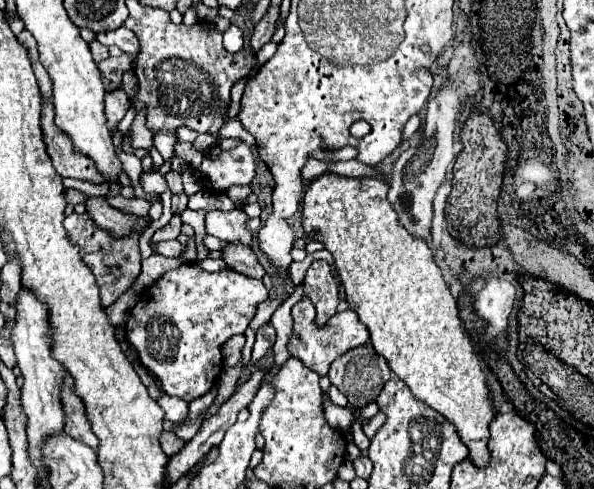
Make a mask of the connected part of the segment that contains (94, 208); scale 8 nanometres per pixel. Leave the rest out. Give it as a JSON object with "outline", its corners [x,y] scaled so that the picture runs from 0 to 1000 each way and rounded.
{"outline":[[[143,401],[143,421],[157,454],[173,470],[184,470],[190,487],[210,487],[224,474],[237,483],[254,462],[251,442],[231,442],[231,438],[187,425],[173,401]]]}

